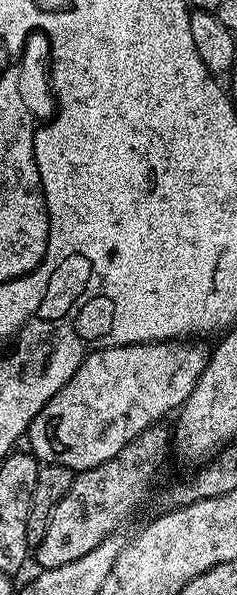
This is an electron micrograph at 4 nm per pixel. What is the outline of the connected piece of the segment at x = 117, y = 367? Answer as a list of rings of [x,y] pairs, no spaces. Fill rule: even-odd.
[[[158,341],[156,343],[132,343],[122,347],[108,347],[93,351],[75,369],[71,381],[43,405],[43,409],[31,421],[27,432],[28,450],[42,464],[54,463],[69,467],[74,473],[86,471],[111,461],[123,445],[135,441],[149,427],[160,424],[164,415],[172,416],[191,397],[203,369],[210,357],[208,350],[192,347],[189,341]]]

